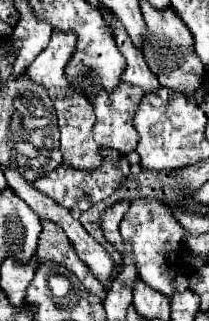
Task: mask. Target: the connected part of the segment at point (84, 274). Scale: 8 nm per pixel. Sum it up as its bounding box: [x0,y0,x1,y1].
[36,220,106,300]

